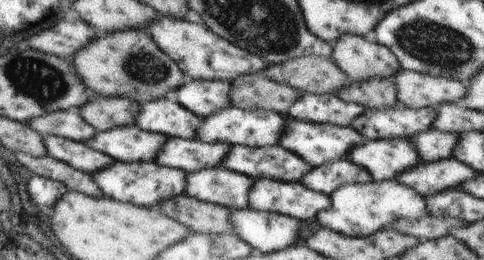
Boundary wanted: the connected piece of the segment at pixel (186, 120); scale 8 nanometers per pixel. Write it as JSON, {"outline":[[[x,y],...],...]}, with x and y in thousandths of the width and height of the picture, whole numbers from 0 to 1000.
{"outline":[[[341,373],[291,404],[281,481],[345,527],[407,535],[421,462],[368,392]]]}

